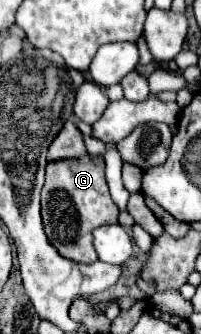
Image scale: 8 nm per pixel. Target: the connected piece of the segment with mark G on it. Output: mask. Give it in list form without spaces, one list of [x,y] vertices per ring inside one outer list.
[[[101,155],[81,159],[59,159],[47,163],[45,185],[41,191],[41,215],[45,233],[55,249],[77,263],[97,261],[91,231],[99,225],[117,223],[117,205],[113,203],[105,183],[105,163]]]

